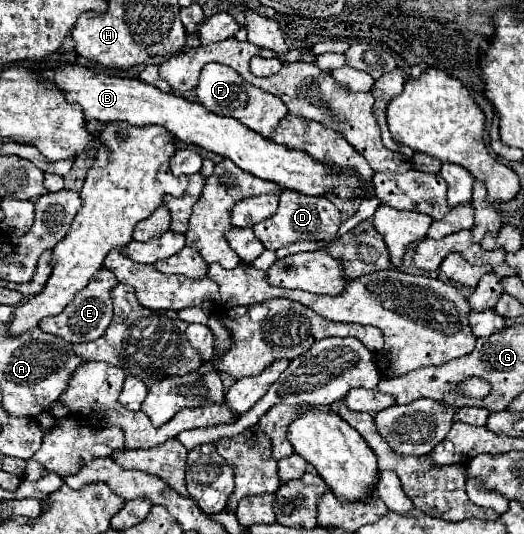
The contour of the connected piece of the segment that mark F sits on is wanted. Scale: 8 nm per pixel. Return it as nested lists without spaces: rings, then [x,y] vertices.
[[[210,63],[202,67],[200,81],[196,87],[196,97],[208,111],[216,115],[234,117],[242,125],[254,129],[256,133],[262,133],[262,137],[268,137],[268,139],[276,131],[280,119],[288,115],[288,105],[280,97],[270,95],[254,85],[248,85],[234,69],[230,69],[228,65],[220,65],[220,63]]]

